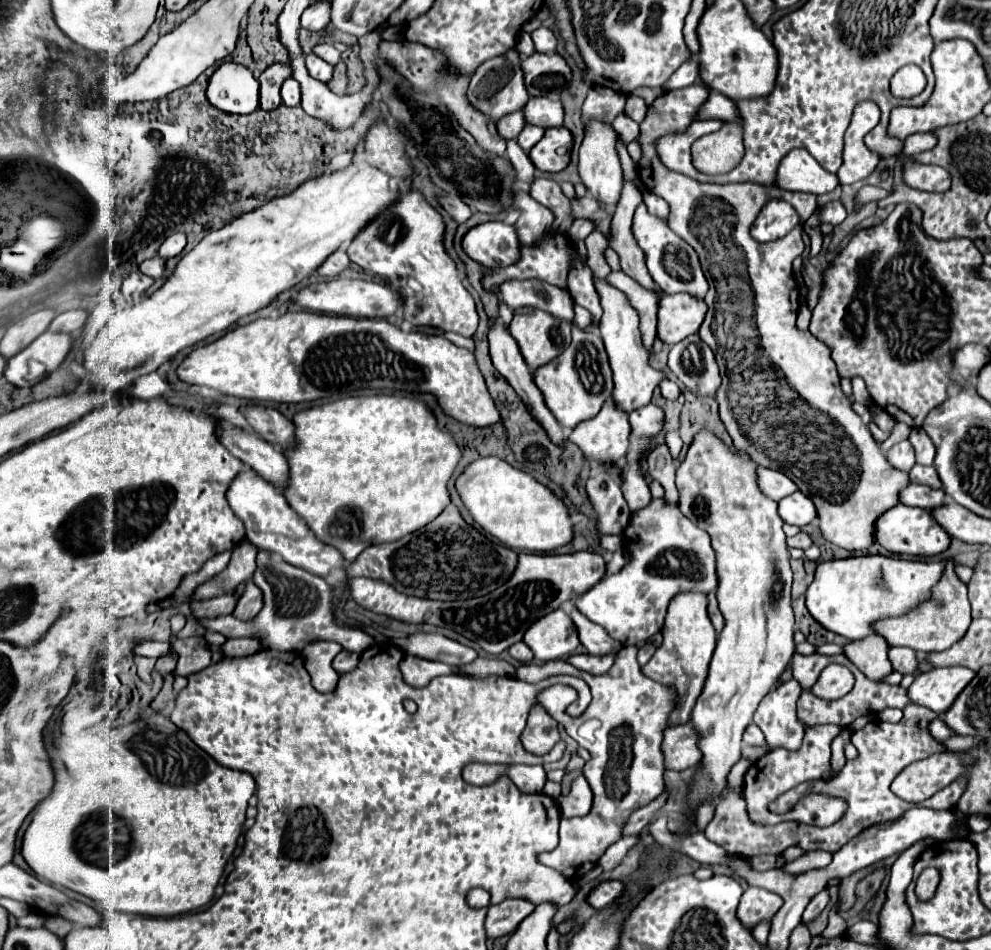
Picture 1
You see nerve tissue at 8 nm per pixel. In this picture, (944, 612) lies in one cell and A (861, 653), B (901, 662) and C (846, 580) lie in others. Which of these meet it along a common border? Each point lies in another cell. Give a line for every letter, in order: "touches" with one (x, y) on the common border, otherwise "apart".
A: touches (884, 638)
B: touches (904, 646)
C: touches (917, 606)

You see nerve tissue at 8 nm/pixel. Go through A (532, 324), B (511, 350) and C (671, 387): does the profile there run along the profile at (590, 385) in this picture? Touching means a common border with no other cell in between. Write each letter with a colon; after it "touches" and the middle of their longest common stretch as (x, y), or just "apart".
A: touches (560, 353)
B: touches (544, 402)
C: apart

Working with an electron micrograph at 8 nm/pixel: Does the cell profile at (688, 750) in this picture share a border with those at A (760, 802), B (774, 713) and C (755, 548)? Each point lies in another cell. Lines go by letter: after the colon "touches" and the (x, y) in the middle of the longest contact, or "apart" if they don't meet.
A: apart
B: apart
C: touches (698, 741)

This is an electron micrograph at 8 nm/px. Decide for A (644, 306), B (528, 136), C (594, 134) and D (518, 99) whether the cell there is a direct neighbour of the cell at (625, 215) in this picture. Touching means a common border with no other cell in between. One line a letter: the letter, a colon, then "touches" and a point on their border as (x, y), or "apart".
A: touches (638, 281)
B: apart
C: touches (622, 172)
D: apart

